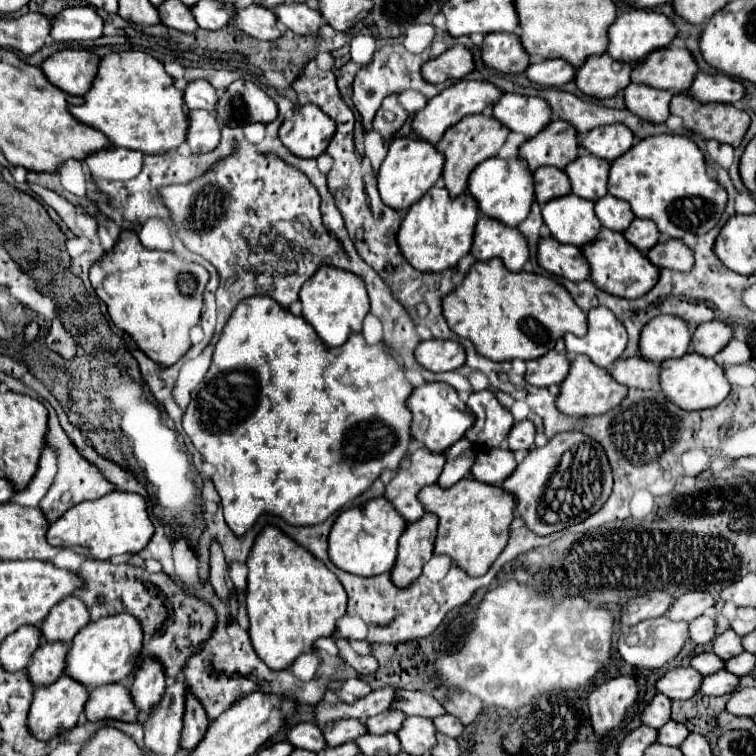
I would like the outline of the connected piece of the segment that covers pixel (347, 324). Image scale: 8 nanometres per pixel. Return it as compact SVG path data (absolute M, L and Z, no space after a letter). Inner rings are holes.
M332 265L318 267L318 271L302 285L300 301L304 305L302 317L310 325L314 325L320 339L330 347L342 345L350 333L360 331L362 319L370 311L370 301L368 301L364 279L346 269L338 269Z

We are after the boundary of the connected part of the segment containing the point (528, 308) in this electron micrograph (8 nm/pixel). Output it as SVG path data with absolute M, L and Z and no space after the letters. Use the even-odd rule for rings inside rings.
M500 259L476 261L462 285L442 299L442 309L450 329L474 341L476 349L492 361L536 359L554 349L564 333L584 335L588 331L586 313L558 281L526 271L512 273Z

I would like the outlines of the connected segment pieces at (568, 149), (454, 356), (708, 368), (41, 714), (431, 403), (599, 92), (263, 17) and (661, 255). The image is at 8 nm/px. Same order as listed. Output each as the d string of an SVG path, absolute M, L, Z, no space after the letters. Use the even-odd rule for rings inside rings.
M552 121L540 135L528 139L518 153L534 171L544 165L564 169L578 157L578 133L568 121Z
M430 339L416 347L416 359L430 371L456 371L466 363L466 351L450 339Z
M688 351L680 359L668 359L660 363L660 385L664 389L664 395L678 407L688 411L700 411L708 407L716 407L722 403L730 393L730 383L724 375L724 369L710 357L702 357L700 353Z
M62 675L52 685L44 685L44 687L38 687L34 691L32 707L30 707L30 713L28 713L28 727L40 739L60 735L62 731L68 731L78 723L78 717L84 711L86 699L88 699L88 687L80 685L78 681L74 681L68 675Z
M426 383L416 387L408 399L408 409L412 411L412 437L422 441L430 451L446 451L452 443L456 443L474 423L472 409L458 397L458 391L448 383ZM424 421L424 429L422 429Z
M608 53L588 57L588 61L576 71L576 85L590 97L608 99L632 83L632 69L634 63L616 61Z
M256 3L248 5L246 9L236 9L234 13L234 25L260 41L274 41L282 33L276 29L276 15Z
M664 239L646 255L656 267L670 267L674 271L690 271L694 267L694 251L680 239Z

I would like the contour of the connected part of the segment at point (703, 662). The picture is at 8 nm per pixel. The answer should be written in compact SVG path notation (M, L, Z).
M698 653L690 659L690 667L700 671L702 675L716 673L716 669L724 669L724 661L720 661L714 653Z

